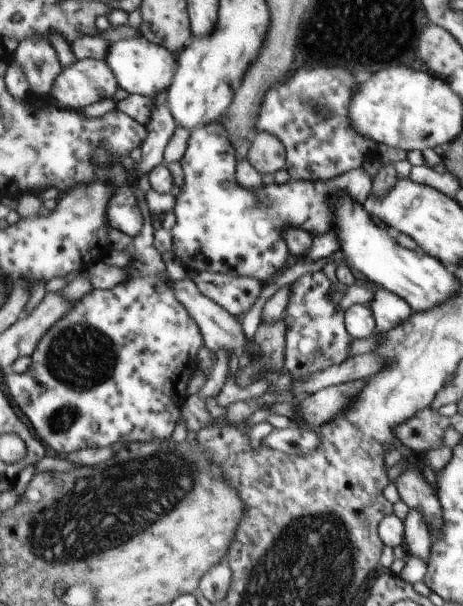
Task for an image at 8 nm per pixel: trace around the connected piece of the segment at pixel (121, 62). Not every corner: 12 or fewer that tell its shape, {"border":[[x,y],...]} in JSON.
{"border":[[142,36],[109,43],[119,88],[166,94],[176,56]]}

